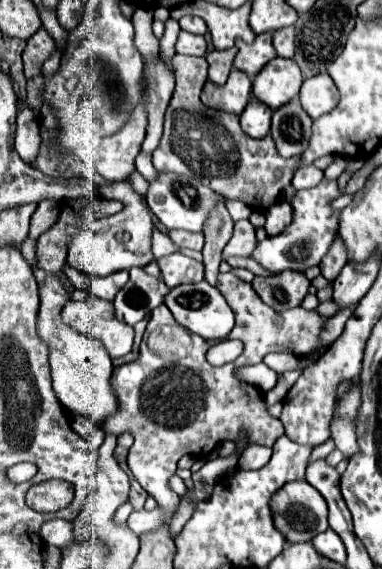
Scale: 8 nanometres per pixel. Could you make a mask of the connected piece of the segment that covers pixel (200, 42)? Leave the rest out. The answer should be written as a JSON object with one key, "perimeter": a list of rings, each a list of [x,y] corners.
{"perimeter":[[[180,30],[178,42],[176,42],[176,52],[178,54],[204,56],[206,54],[206,40],[204,40],[204,36],[196,36],[196,34]]]}

